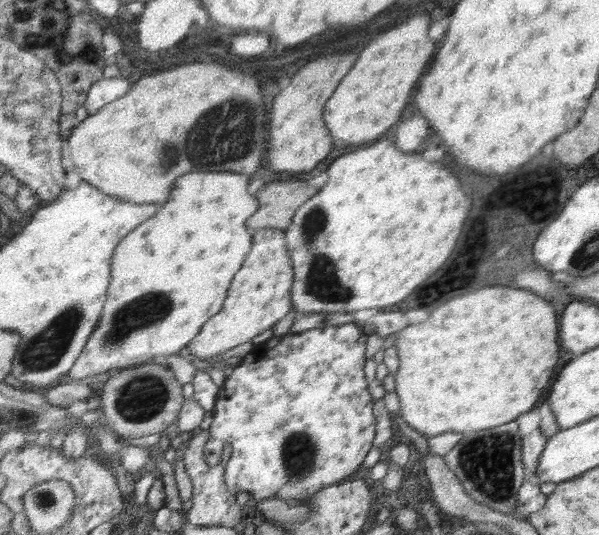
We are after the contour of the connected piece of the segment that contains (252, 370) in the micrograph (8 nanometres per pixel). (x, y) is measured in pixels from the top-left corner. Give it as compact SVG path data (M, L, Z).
M347 323L339 326L312 328L304 333L297 333L297 335L289 335L288 333L283 337L273 337L263 343L253 345L251 351L234 367L233 372L226 377L220 387L217 401L212 409L213 419L210 428L207 430L209 440L206 441L207 444L205 445L205 457L207 457L209 465L213 466L220 461L223 445L233 445L233 455L226 468L226 485L230 492L248 491L257 503L265 498L281 498L289 501L291 505L300 505L307 496L319 492L320 489L342 482L341 477L349 477L351 473L355 473L359 469L367 451L374 446L373 437L376 437L375 401L371 393L367 391L367 381L365 381L365 373L363 373L363 365L367 359L365 357L365 341L367 341L367 337L362 333L362 329L354 323Z

